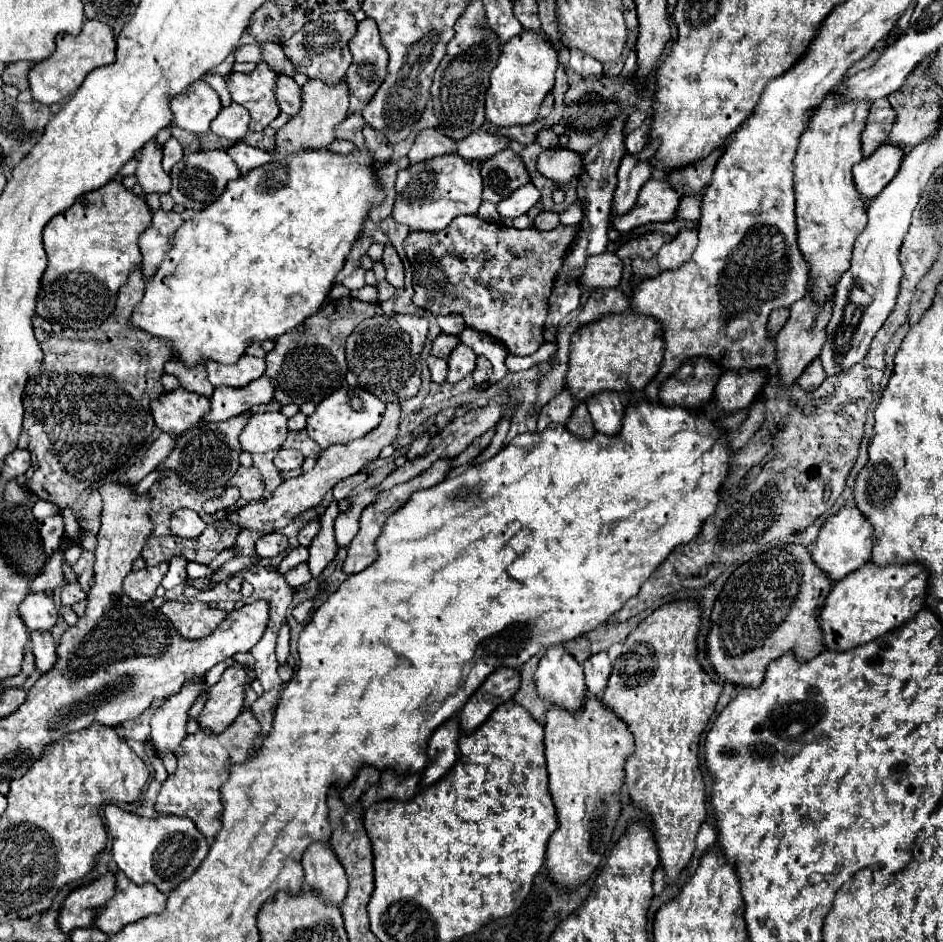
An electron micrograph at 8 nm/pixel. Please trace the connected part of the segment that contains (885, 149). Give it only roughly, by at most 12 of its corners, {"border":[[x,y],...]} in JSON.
{"border":[[883,143],[853,167],[859,193],[873,199],[897,175],[905,153]]}

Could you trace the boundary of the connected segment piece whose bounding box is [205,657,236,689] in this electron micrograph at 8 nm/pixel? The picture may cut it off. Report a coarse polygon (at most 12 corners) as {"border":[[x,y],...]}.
{"border":[[229,657],[210,669],[205,676],[209,689],[223,674],[224,670],[235,664]]}

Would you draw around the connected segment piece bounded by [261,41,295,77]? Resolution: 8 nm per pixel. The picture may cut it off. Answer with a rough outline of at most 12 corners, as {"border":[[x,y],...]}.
{"border":[[261,43],[263,61],[279,75],[295,75],[279,43]]}

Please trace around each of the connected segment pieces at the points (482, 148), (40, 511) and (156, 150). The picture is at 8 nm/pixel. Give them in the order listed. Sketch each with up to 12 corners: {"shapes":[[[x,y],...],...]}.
{"shapes":[[[477,129],[457,143],[465,159],[489,159],[509,137]],[[38,500],[32,511],[37,519],[58,514],[52,503]],[[143,145],[135,177],[145,193],[163,195],[171,177],[163,171],[163,145]]]}

